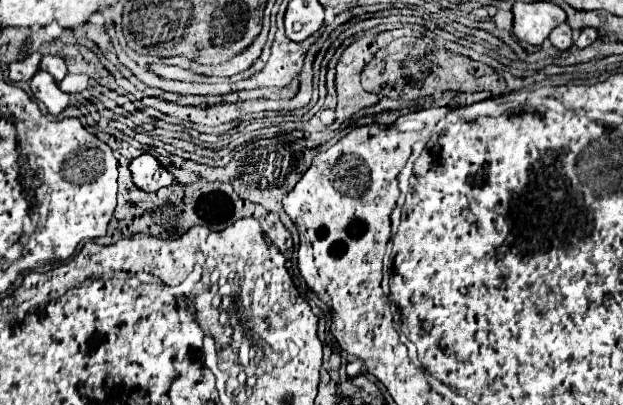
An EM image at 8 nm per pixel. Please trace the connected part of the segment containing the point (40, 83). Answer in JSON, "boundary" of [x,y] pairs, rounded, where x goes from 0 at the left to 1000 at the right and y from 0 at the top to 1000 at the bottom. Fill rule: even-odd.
{"boundary":[[[61,173],[48,198],[48,222],[58,247],[71,252],[80,281],[96,281],[109,262],[109,232],[96,222],[90,198],[77,178]]]}

